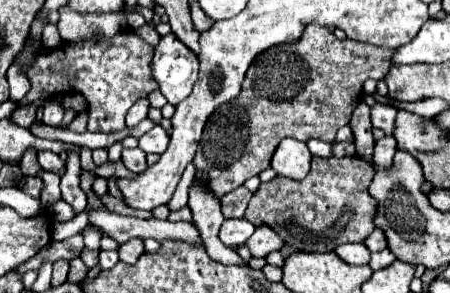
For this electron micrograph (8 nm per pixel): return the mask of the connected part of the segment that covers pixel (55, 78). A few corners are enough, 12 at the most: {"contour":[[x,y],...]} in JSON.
{"contour":[[131,29],[63,43],[27,69],[29,105],[81,93],[89,131],[125,129],[157,89],[153,49]]}

